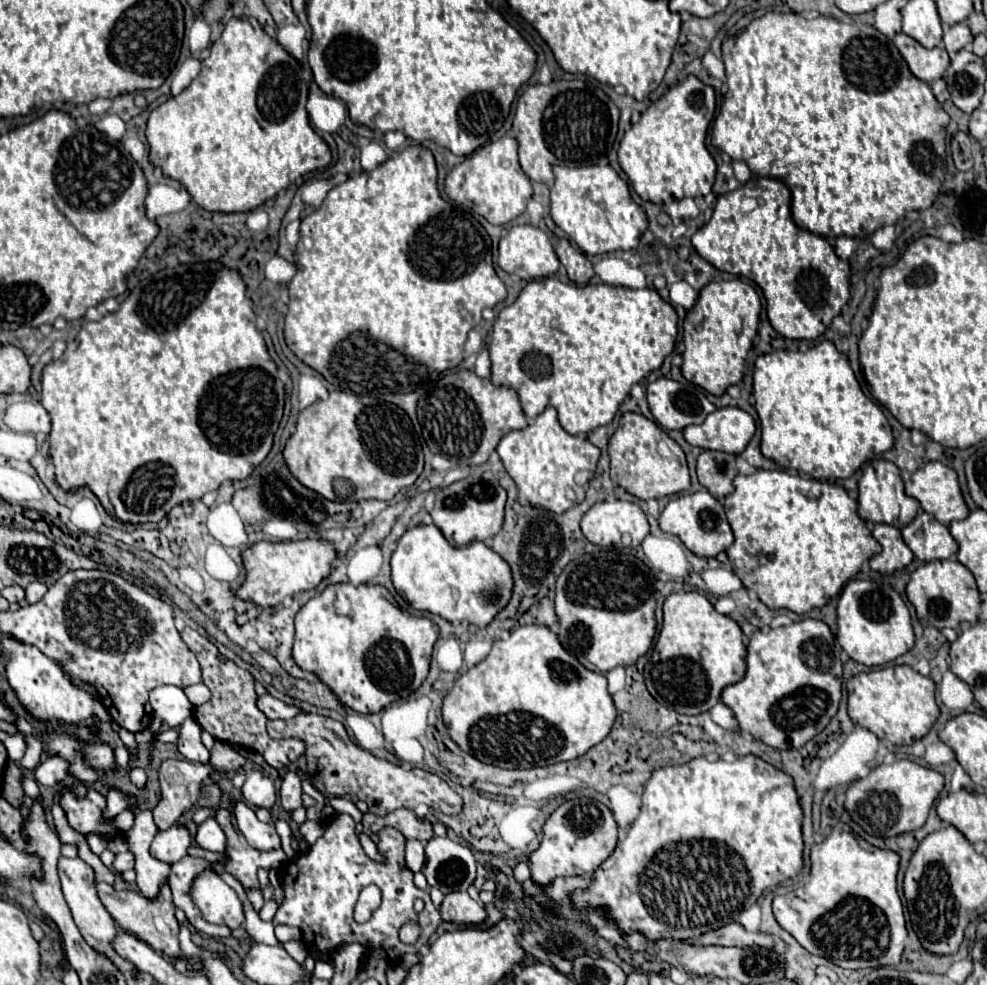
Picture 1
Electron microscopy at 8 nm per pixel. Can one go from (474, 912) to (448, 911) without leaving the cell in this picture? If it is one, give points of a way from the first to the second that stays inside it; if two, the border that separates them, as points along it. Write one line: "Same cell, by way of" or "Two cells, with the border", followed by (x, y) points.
Same cell, by way of (459, 918)

